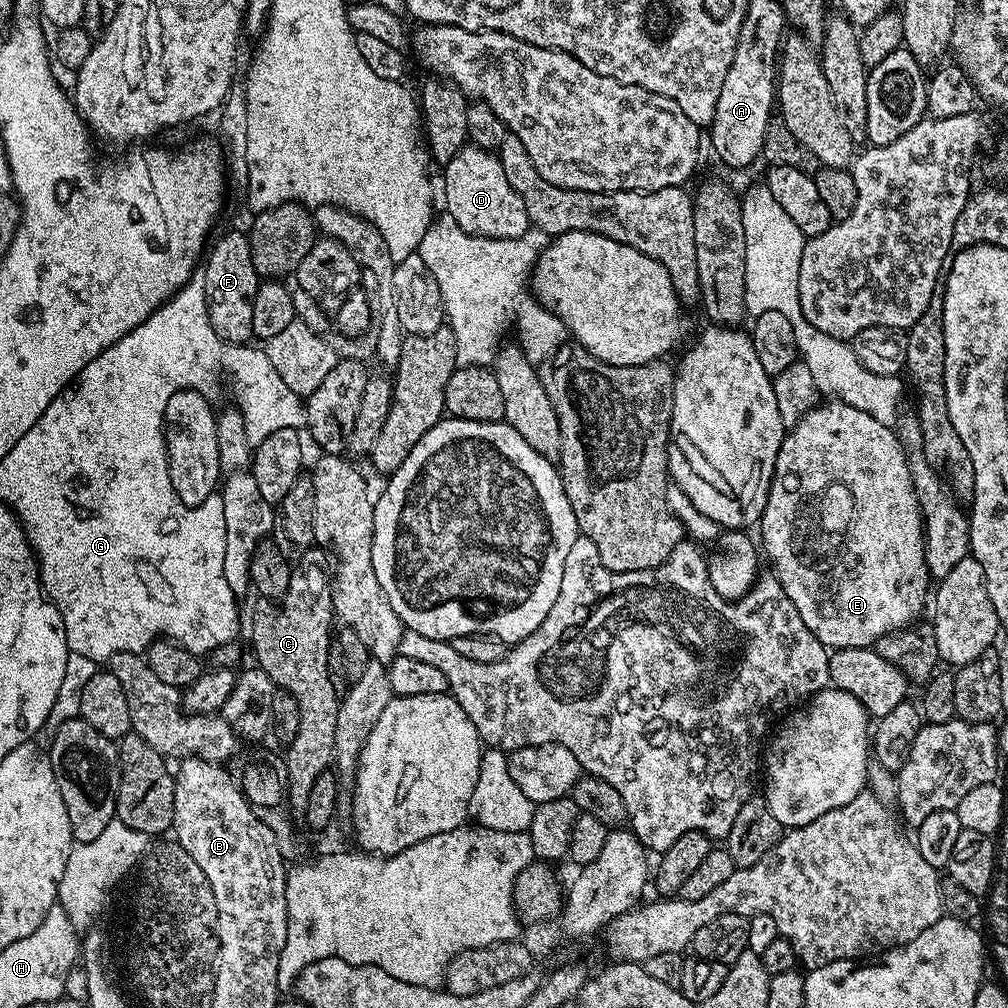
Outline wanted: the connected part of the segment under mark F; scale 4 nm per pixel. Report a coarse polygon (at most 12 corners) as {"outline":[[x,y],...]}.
{"outline":[[243,231],[202,268],[210,326],[225,344],[253,339],[254,270]]}

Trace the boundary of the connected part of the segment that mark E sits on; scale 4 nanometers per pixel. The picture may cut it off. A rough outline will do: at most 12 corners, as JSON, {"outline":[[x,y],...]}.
{"outline":[[889,425],[785,431],[758,540],[832,650],[921,619],[924,520]]}

